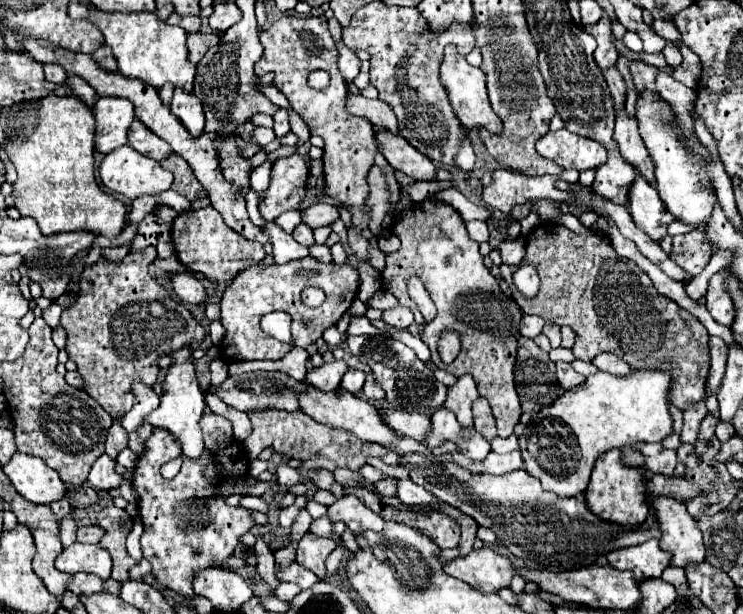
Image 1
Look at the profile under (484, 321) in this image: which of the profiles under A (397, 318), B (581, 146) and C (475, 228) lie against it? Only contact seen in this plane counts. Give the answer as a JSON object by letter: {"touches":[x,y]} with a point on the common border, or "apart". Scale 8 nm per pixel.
{"A":{"touches":[409,309]},"B":"apart","C":{"touches":[469,236]}}

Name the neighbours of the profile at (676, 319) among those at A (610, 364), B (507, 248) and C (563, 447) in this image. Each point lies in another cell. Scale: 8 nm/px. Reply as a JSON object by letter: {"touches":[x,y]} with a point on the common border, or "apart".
{"A":{"touches":[614,354]},"B":{"touches":[524,253]},"C":{"touches":[646,367]}}

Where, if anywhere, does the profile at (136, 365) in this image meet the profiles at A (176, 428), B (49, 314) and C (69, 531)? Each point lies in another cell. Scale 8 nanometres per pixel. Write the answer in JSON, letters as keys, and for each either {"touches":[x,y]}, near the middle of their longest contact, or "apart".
{"A":{"touches":[181,349]},"B":{"touches":[60,317]},"C":"apart"}

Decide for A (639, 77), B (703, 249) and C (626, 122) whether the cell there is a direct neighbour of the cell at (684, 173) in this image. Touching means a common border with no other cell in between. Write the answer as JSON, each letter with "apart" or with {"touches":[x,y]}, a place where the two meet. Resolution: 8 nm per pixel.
{"A":{"touches":[648,88]},"B":{"touches":[697,230]},"C":{"touches":[646,148]}}

